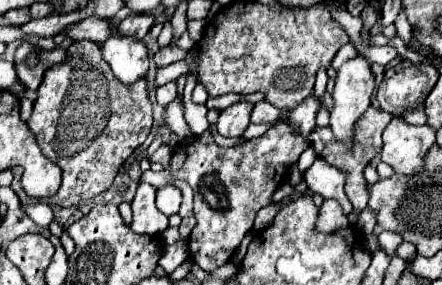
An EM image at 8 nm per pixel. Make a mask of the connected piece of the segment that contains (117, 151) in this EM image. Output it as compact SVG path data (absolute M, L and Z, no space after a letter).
M73 40L65 62L45 72L33 114L27 120L41 152L63 170L63 184L55 196L47 198L47 204L79 206L83 200L105 192L123 162L145 142L151 124L145 78L135 82L135 86L123 86L103 60L97 42Z

